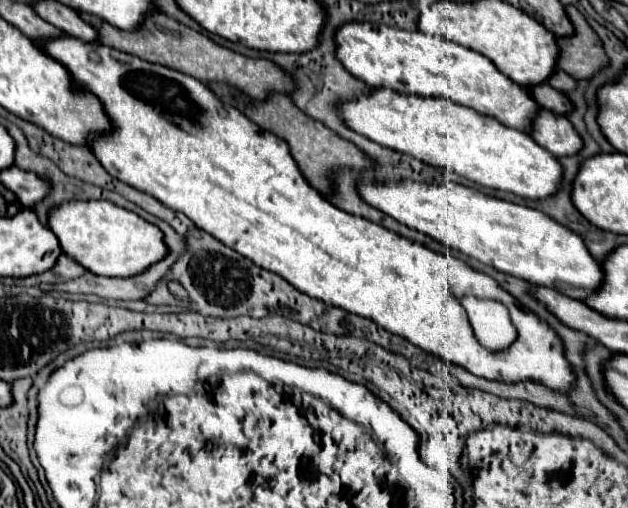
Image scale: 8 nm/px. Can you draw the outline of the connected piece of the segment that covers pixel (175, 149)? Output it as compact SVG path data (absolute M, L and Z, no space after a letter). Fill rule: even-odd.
M72 36L50 40L50 44L44 44L44 50L70 70L78 86L94 92L112 118L114 130L104 136L96 136L94 142L90 142L90 150L114 178L154 196L168 208L186 214L194 224L198 224L198 228L210 232L236 252L242 252L242 256L254 260L254 264L270 272L278 272L300 292L306 292L308 296L330 306L338 306L350 314L368 318L380 328L390 330L390 334L410 340L424 352L434 354L448 364L462 366L470 374L486 380L536 380L550 390L572 392L576 374L564 356L562 340L556 338L556 332L544 320L540 320L534 312L528 312L494 278L472 270L460 258L436 254L418 242L402 238L370 220L362 220L360 216L336 208L308 184L282 138L262 130L238 108L224 104L200 80L162 64L140 60L138 56L114 50L110 46L88 44ZM90 54L98 54L100 60L90 60ZM466 294L502 300L508 306L510 318L518 328L518 340L506 352L494 354L478 348L470 322L466 320L466 312L460 304L460 298Z

